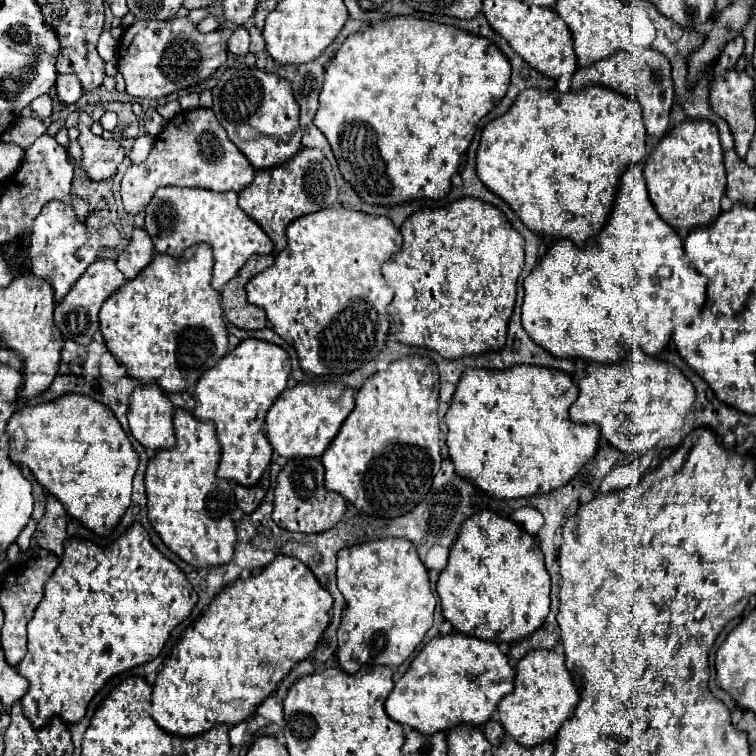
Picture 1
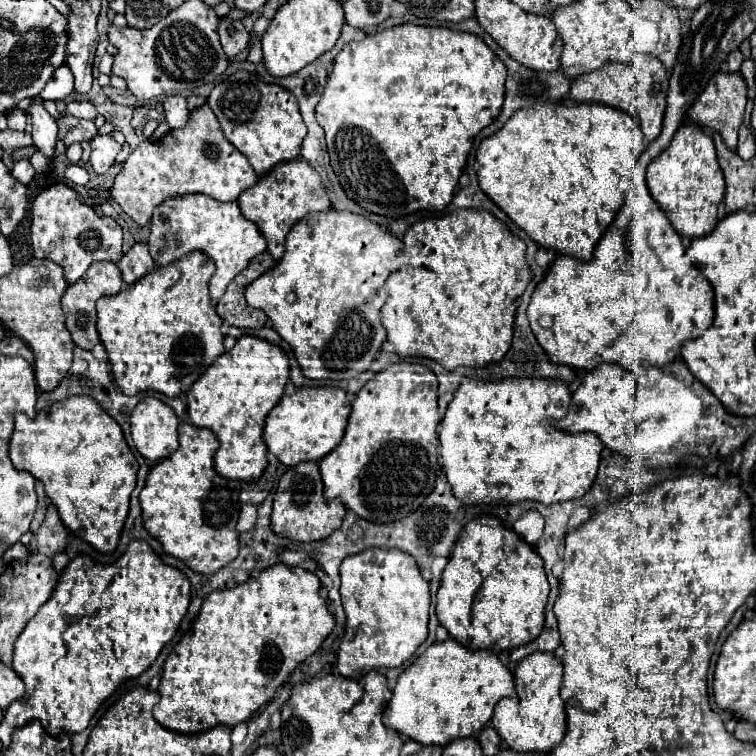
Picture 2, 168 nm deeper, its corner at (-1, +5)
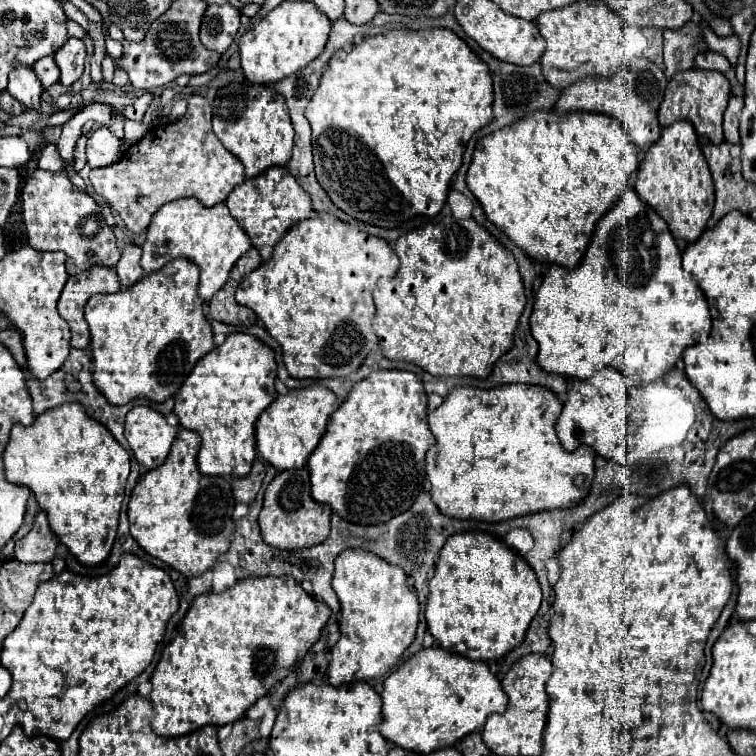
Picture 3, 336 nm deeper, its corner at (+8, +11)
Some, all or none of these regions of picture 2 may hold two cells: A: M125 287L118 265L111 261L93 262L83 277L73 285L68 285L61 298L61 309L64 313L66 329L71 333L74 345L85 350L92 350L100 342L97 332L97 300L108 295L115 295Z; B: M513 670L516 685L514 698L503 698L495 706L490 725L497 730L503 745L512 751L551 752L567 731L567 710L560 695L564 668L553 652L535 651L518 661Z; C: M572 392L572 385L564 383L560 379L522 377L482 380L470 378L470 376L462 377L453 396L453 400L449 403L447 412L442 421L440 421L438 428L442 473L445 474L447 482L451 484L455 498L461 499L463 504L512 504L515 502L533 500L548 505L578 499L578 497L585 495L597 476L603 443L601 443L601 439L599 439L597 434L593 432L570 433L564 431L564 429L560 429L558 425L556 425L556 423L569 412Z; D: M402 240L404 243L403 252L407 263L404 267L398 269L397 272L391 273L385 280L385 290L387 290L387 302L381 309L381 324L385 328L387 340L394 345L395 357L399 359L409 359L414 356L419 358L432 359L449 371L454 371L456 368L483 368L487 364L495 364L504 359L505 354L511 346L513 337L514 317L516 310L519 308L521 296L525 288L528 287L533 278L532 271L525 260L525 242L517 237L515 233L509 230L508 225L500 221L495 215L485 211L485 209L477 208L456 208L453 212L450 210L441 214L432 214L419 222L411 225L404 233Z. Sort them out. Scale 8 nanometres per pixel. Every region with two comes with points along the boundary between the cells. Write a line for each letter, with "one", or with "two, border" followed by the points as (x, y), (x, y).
A: one
B: one
C: one
D: one

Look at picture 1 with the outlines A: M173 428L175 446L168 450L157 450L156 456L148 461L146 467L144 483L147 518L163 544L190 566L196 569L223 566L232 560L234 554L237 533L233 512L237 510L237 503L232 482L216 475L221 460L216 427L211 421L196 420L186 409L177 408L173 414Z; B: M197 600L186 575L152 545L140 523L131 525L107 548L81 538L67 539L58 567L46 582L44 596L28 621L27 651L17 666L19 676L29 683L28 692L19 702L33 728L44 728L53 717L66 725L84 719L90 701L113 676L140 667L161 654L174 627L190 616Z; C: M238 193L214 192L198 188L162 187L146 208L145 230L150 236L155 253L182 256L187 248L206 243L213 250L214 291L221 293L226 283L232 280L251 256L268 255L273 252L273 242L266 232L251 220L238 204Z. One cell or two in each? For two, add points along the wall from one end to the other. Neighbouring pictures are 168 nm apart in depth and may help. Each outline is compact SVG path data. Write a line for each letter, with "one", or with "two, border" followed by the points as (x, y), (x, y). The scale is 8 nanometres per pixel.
A: one
B: one
C: one

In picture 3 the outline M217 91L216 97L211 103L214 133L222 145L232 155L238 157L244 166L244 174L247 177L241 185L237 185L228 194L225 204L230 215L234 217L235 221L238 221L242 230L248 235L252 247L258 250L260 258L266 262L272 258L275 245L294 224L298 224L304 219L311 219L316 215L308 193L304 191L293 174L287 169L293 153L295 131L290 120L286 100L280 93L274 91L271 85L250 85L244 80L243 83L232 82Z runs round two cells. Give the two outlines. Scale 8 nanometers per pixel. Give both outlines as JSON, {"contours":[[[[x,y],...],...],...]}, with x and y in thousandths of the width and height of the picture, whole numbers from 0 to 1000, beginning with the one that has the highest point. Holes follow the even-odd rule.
{"contours":[[[[307,108],[288,118],[280,140],[282,172],[294,192],[323,220],[327,235],[337,235],[360,221],[380,221],[386,208],[390,173],[378,132],[358,112]]],[[[360,221],[347,231],[327,235],[302,257],[298,270],[304,284],[328,311],[333,327],[341,331],[348,347],[360,341],[364,324],[389,296],[418,284],[407,255],[380,221]]]]}

